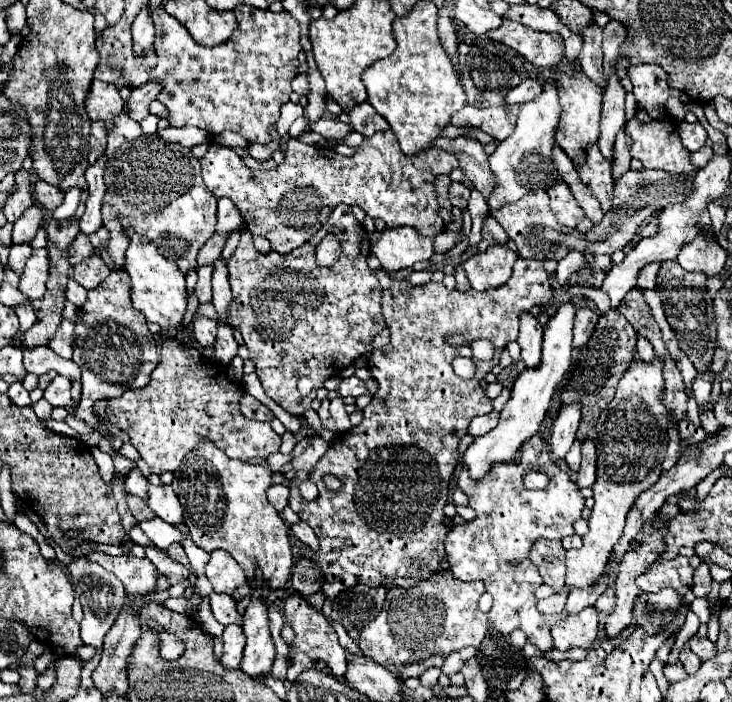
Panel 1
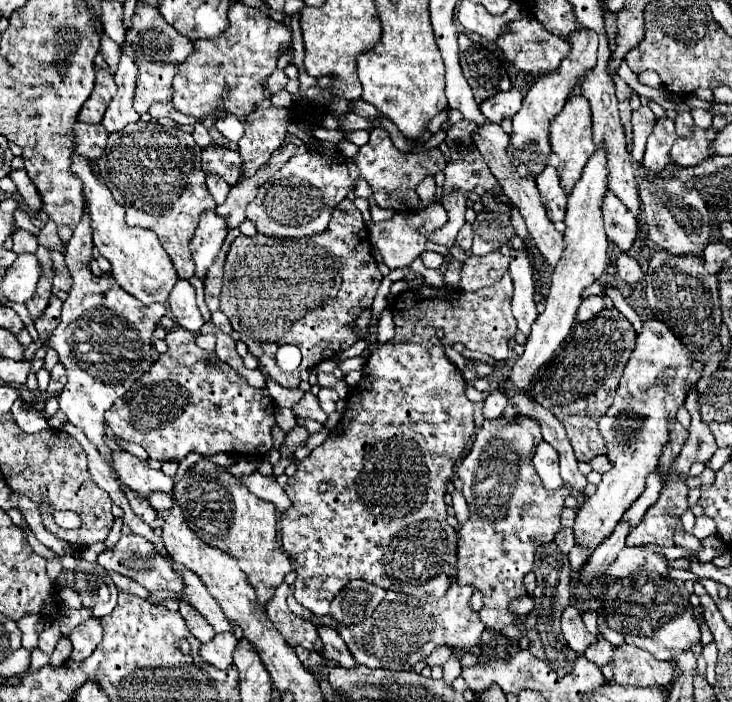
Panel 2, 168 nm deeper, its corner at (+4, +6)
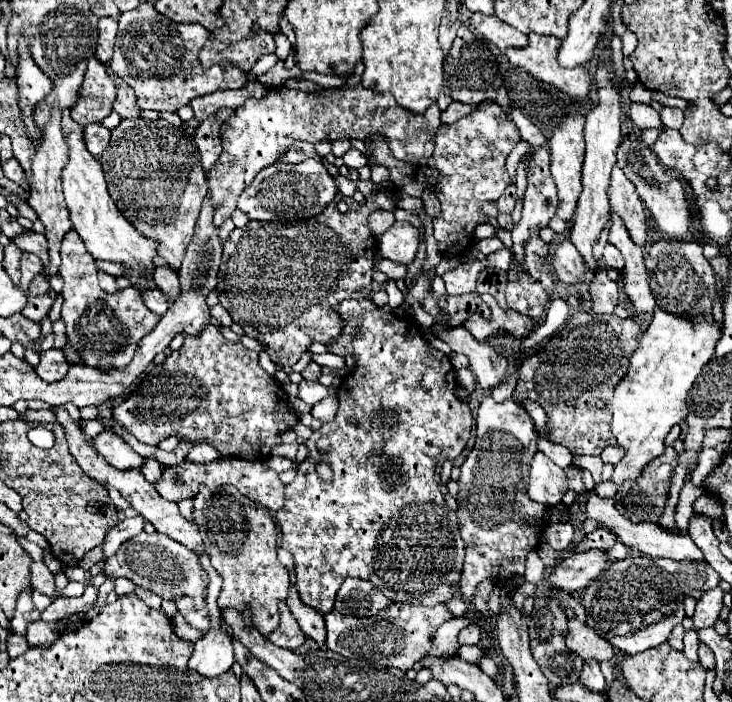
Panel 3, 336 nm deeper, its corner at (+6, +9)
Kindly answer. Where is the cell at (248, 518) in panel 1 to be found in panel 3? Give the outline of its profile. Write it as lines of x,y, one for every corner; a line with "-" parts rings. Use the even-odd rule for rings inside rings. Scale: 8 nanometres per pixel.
199,485
199,493
193,497
193,519
199,525
201,539
211,557
211,565
223,577
223,589
217,599
219,607
233,607
237,611
249,607
255,629
259,629
263,635
269,635
279,625
277,601
287,599
289,593
289,573
287,567
281,565
281,561
277,559
277,525
269,509
245,499
245,495
239,493
233,485
221,485
213,491
205,485

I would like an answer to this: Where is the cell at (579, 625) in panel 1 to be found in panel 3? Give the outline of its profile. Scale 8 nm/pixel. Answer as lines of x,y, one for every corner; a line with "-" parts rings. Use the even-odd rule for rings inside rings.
577,617
569,619
565,641
567,641
567,647
577,655
581,655
583,659
609,661
613,657
613,647
609,645
609,641
597,635
589,625
577,621

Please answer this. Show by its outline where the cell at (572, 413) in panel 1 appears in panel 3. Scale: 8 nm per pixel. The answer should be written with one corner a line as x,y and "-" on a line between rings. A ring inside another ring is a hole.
537,451
531,463
531,479
529,479
529,497
537,503
553,507
561,503
565,495
565,473
557,467
545,453

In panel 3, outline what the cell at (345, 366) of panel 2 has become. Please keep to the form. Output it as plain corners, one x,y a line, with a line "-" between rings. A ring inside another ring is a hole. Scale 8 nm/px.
333,353
313,355
313,361
319,363
321,367
329,367
329,369
345,369
345,359
341,359
339,355
333,355

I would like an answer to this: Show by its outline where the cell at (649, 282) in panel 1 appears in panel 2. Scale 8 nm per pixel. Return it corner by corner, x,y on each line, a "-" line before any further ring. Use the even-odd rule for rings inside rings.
617,254
617,256
615,256
615,266
617,266
617,274
619,274
625,282
629,282
629,284
639,282
641,276
643,276
637,260
631,258
629,254

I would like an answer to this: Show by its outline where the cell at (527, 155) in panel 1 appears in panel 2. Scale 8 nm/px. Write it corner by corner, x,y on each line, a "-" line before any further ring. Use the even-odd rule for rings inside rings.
581,28
577,32
571,32
571,38
567,38
567,40
571,44
571,50
561,60
559,70
541,76
537,80
537,84
523,98
521,110
513,116
513,134
511,134
509,152
513,156
513,162
515,162
515,168
517,168
519,174
529,174
531,172
533,176
537,176
539,172
543,172
543,168
547,166
547,158
553,154
551,144
547,140
549,138
549,124
563,110
563,104
567,102
569,92
579,82
579,78
585,76
595,66
595,60
597,60
597,32

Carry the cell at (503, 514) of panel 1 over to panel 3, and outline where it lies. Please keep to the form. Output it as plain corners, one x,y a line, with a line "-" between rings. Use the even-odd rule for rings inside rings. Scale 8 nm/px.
487,395
475,415
475,447
461,465
457,517
465,541
465,565
461,571
459,591
465,601
473,603
475,589
481,581
509,581
523,577
529,551
535,551
545,529
547,507
531,501
527,495
529,461
537,451
537,431
529,413
513,399
495,403

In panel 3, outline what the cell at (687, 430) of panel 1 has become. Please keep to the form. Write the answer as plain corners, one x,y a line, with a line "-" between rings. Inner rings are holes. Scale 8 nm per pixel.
597,527
593,533
585,535
583,541
577,545
575,551
585,551
585,549
611,549
617,543
617,535
607,531
605,527

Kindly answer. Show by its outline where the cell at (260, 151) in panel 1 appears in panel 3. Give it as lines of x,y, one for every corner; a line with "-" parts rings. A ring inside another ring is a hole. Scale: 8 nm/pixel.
357,85
355,89
325,89
321,95
305,93
299,89
271,87
267,95
259,101
249,99
243,107
235,109
235,115
227,117
221,125
223,153
209,171
207,187
209,199
215,209
213,223
221,227
225,219
237,209
237,199
241,191
255,179
255,175
267,165
275,163
293,141
337,141
337,139
365,139
373,133
381,133
389,139
389,149
397,159
409,161
413,165
427,165
433,147
435,133
441,127
441,111
431,105
423,115
409,113
401,109
393,97
379,97
377,93

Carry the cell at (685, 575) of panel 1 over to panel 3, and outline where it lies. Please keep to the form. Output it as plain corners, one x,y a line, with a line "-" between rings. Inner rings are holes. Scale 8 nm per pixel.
589,549
583,553
573,553
559,565
555,565
549,581
553,587
575,593
595,581
613,561
605,549

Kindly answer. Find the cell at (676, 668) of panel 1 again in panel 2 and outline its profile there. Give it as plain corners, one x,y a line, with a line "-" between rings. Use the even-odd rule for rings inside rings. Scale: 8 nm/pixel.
621,644
611,658
613,682
619,686
667,686
671,682
671,664
657,660
649,652

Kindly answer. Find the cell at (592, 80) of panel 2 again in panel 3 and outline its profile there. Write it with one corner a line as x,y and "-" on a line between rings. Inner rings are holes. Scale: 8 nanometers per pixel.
615,165
611,173
609,201
611,201
611,211
621,215
633,241
637,241
643,247
647,241
645,209
641,205
641,199
637,197
637,191
633,189
633,183
627,179
627,175
621,171
619,165

